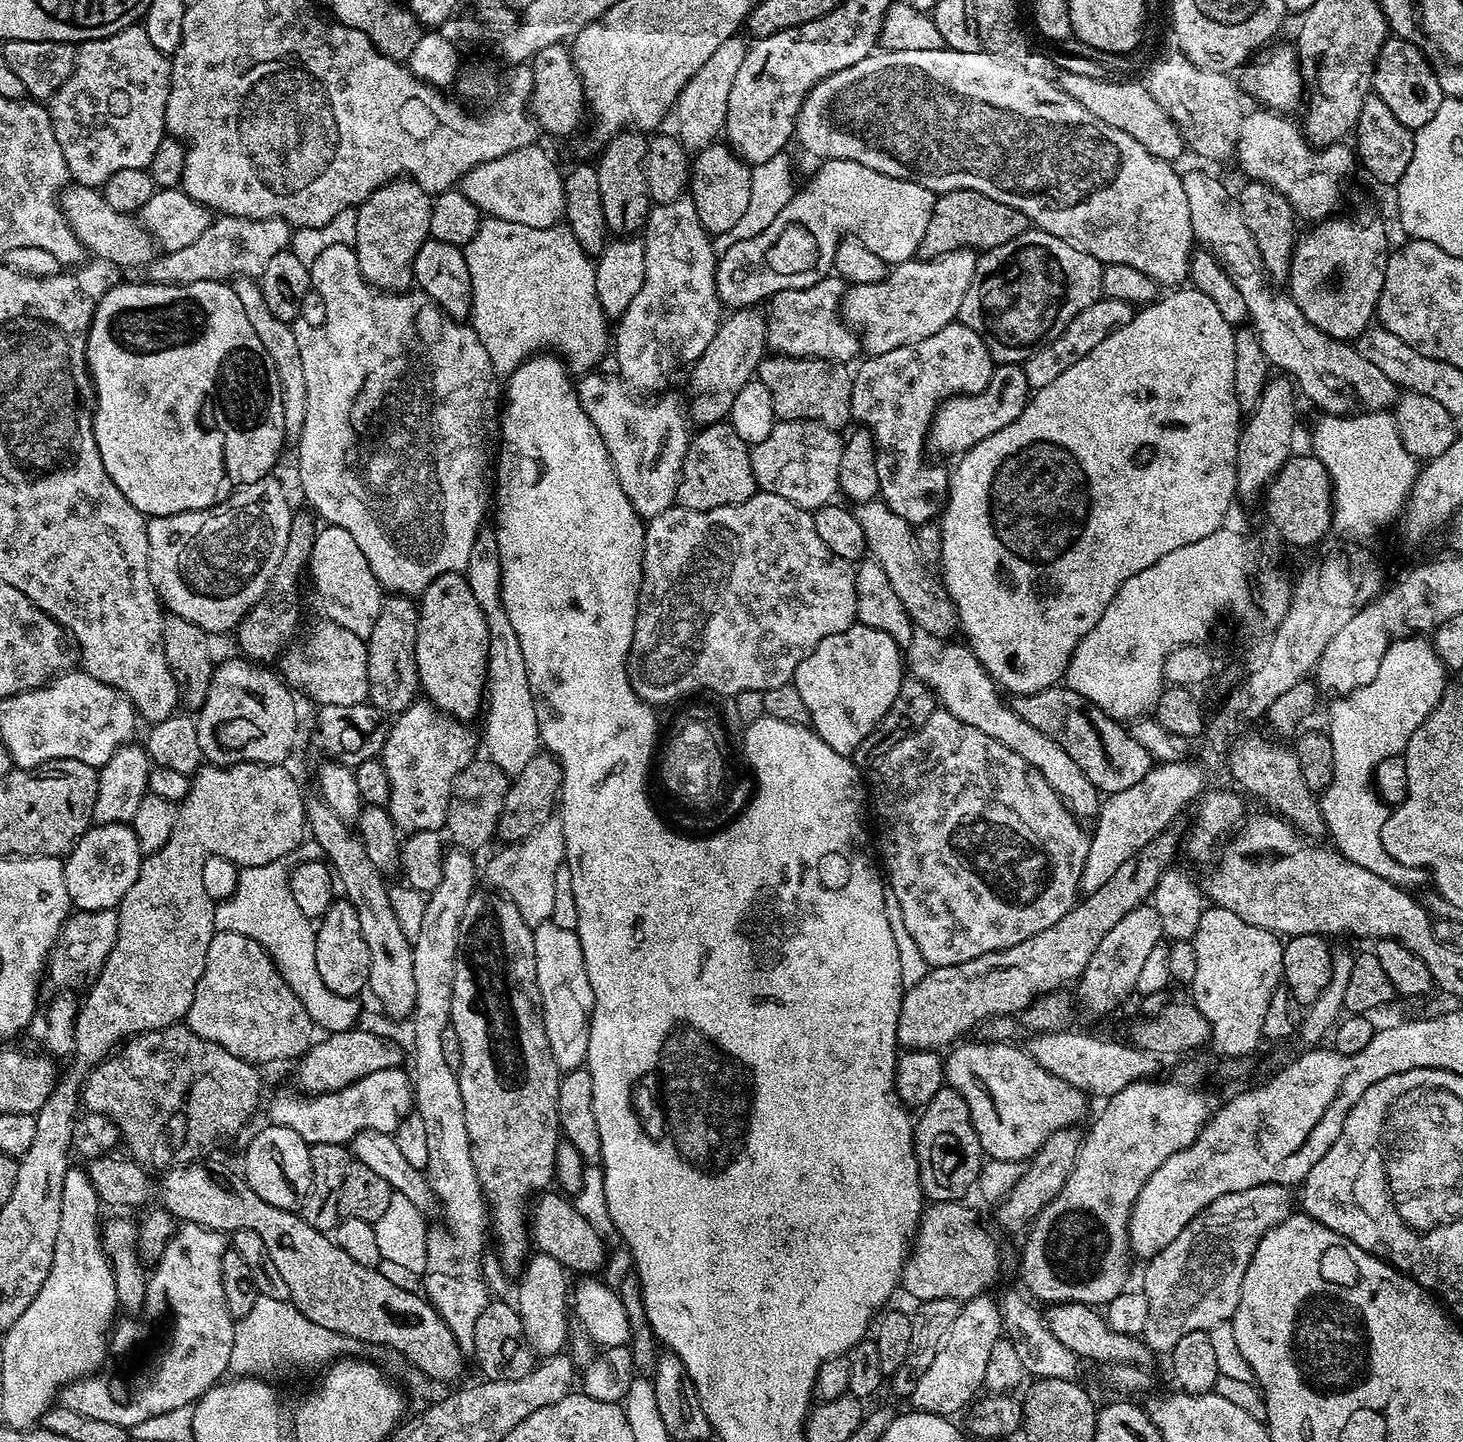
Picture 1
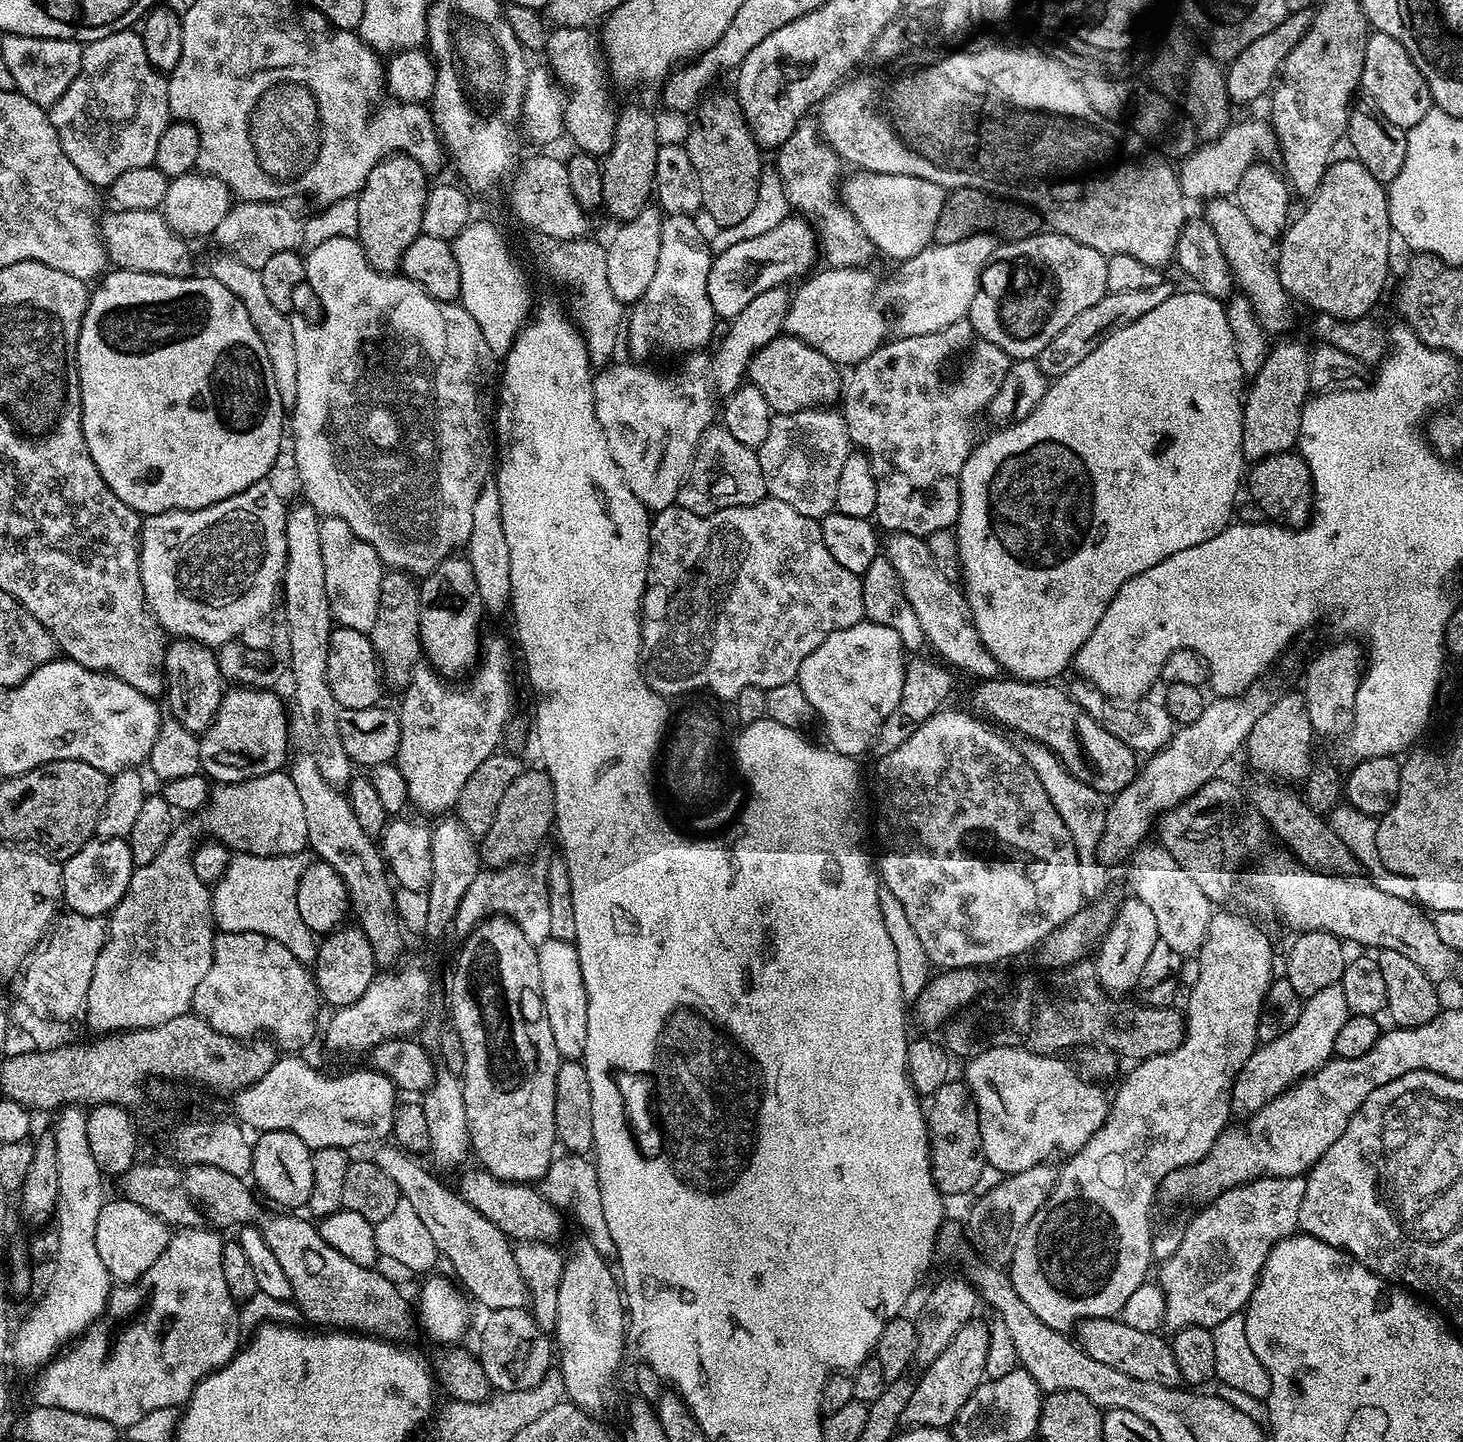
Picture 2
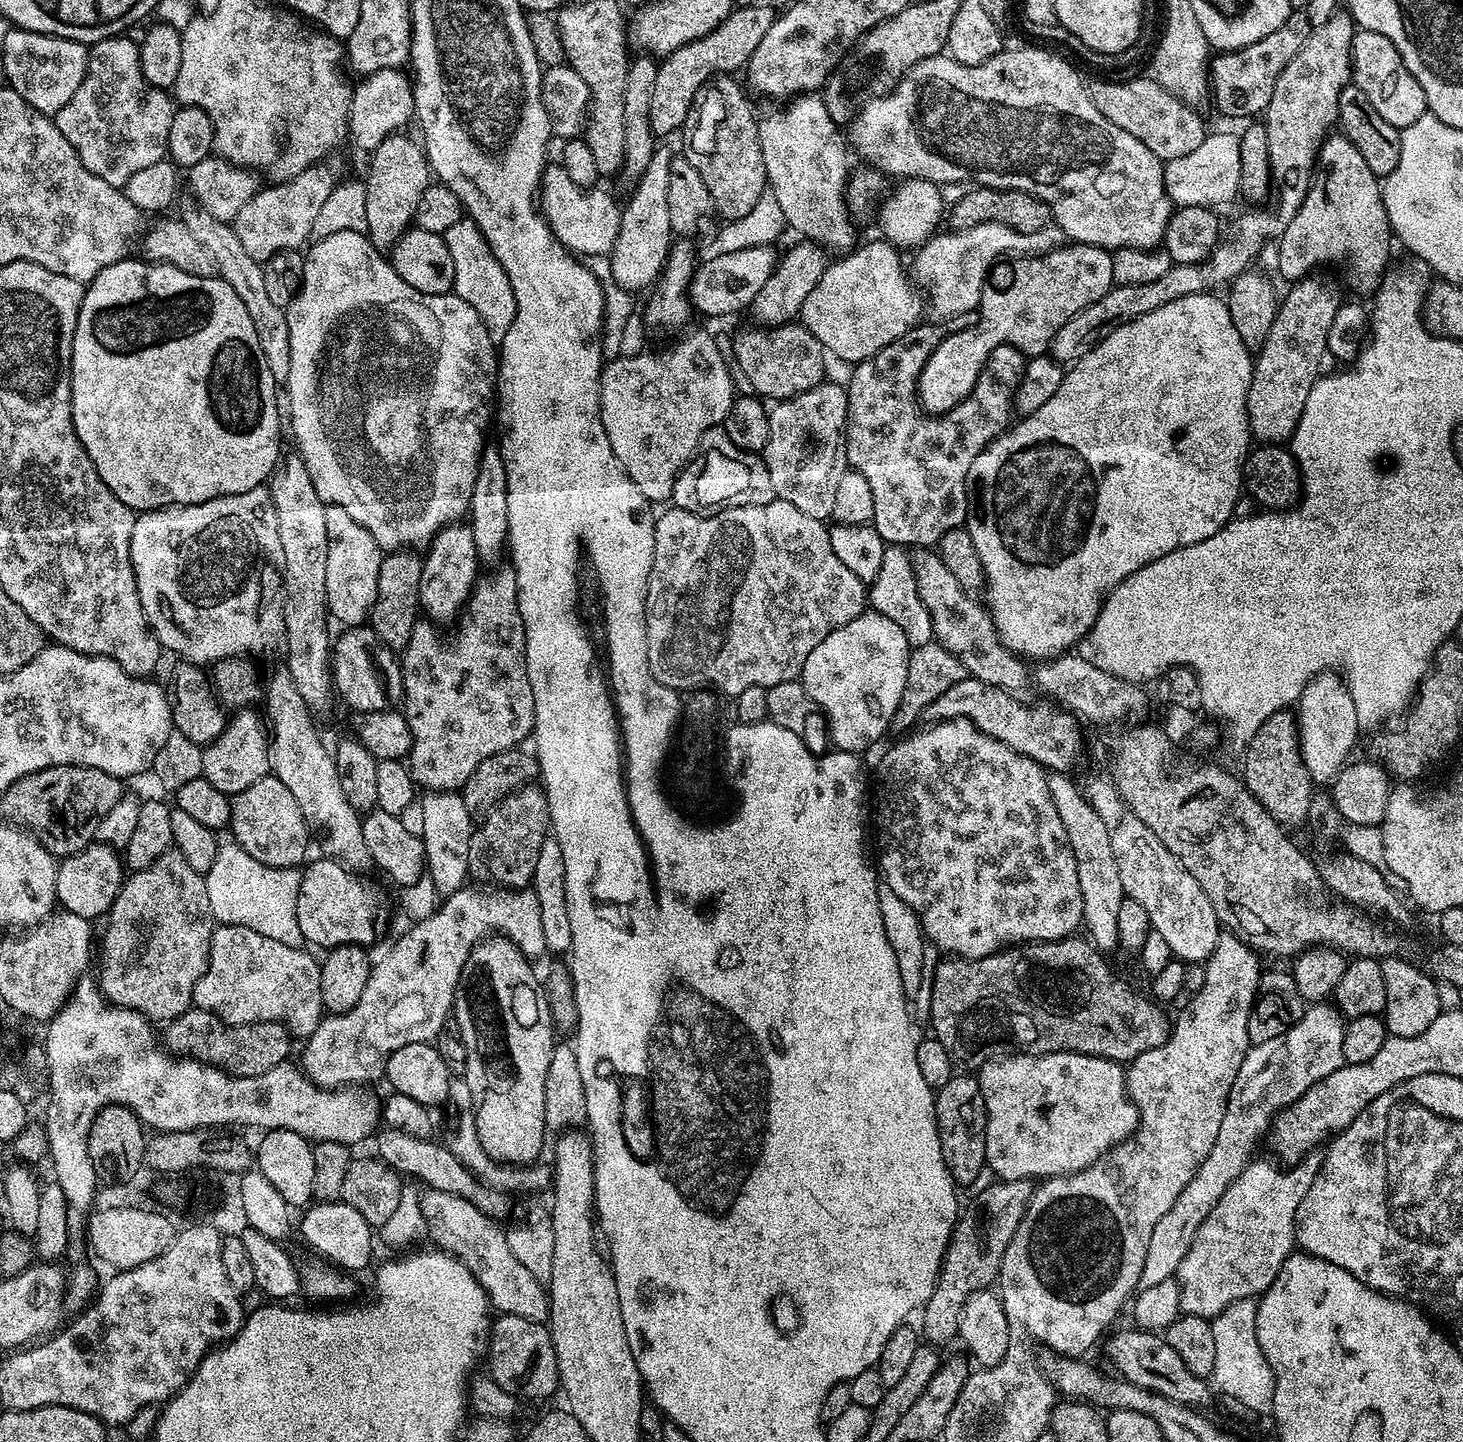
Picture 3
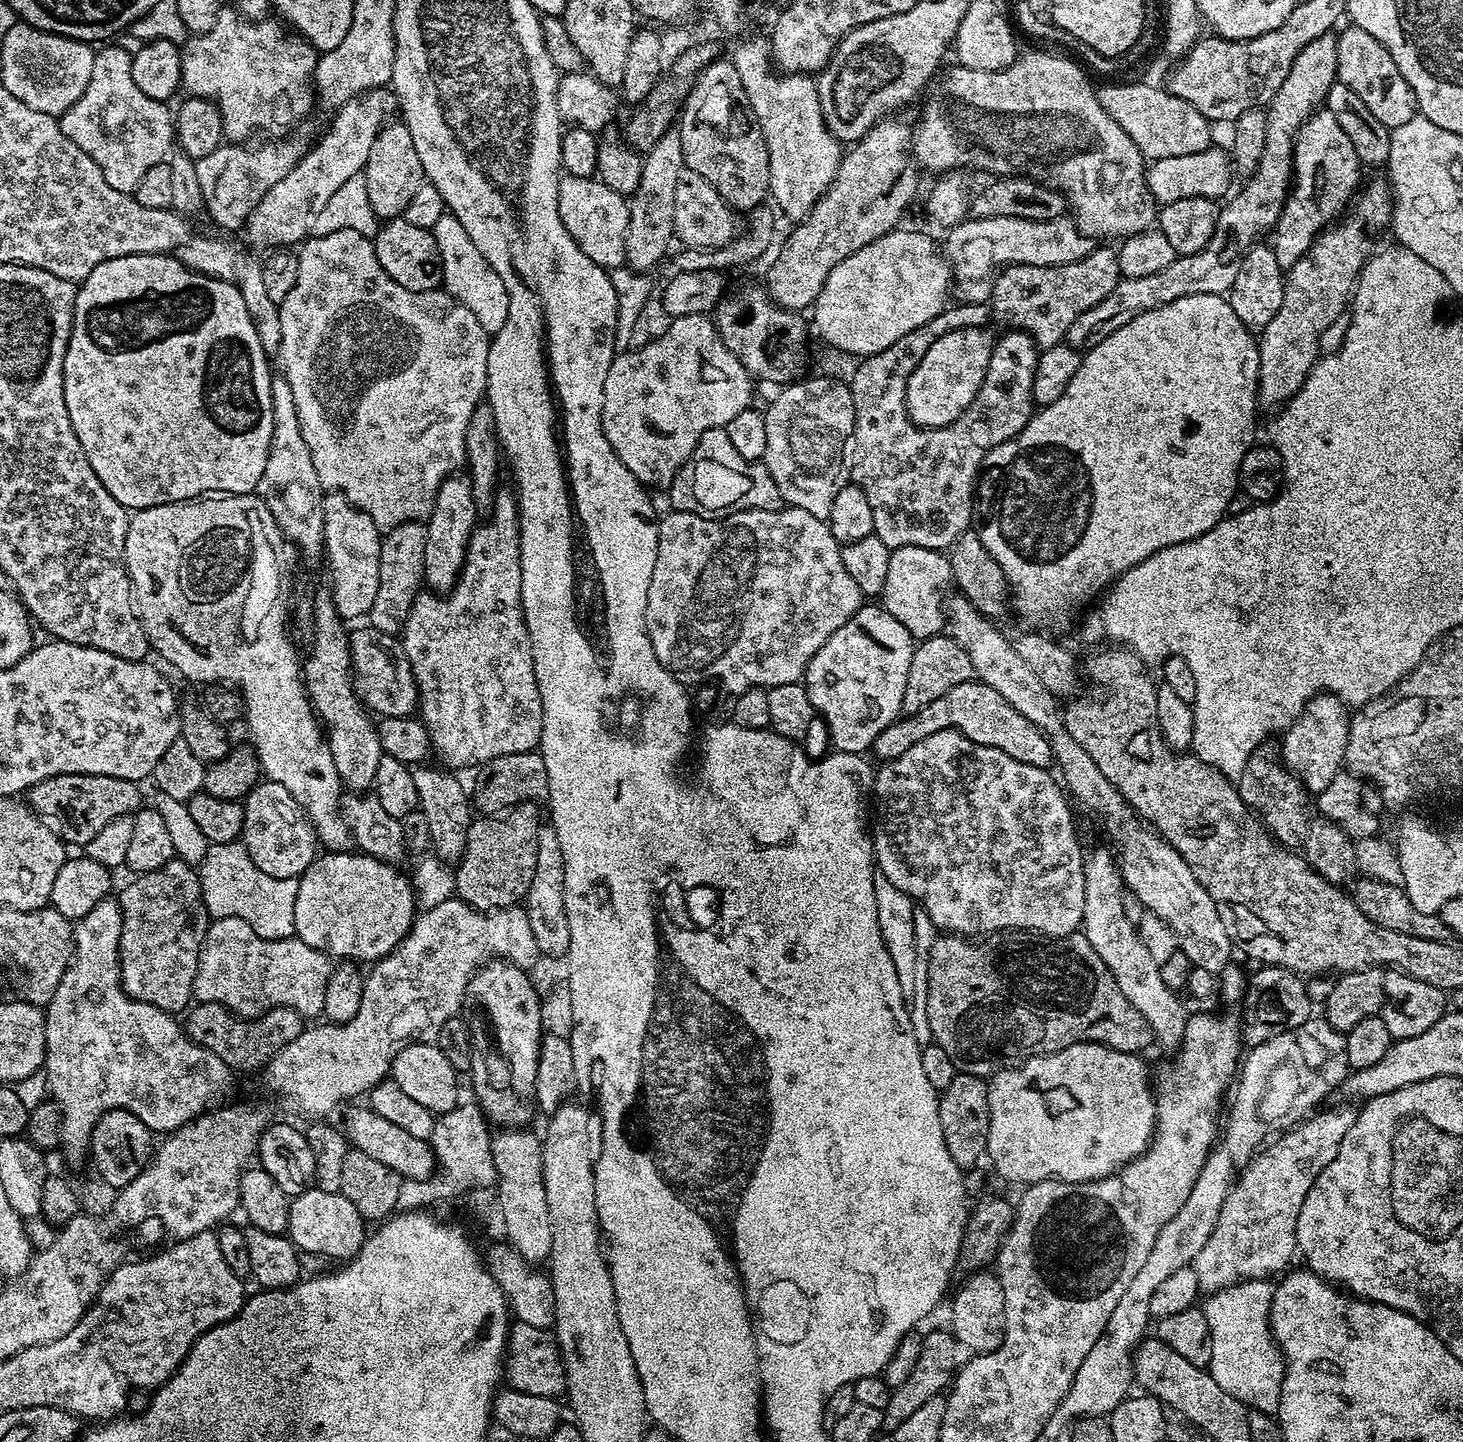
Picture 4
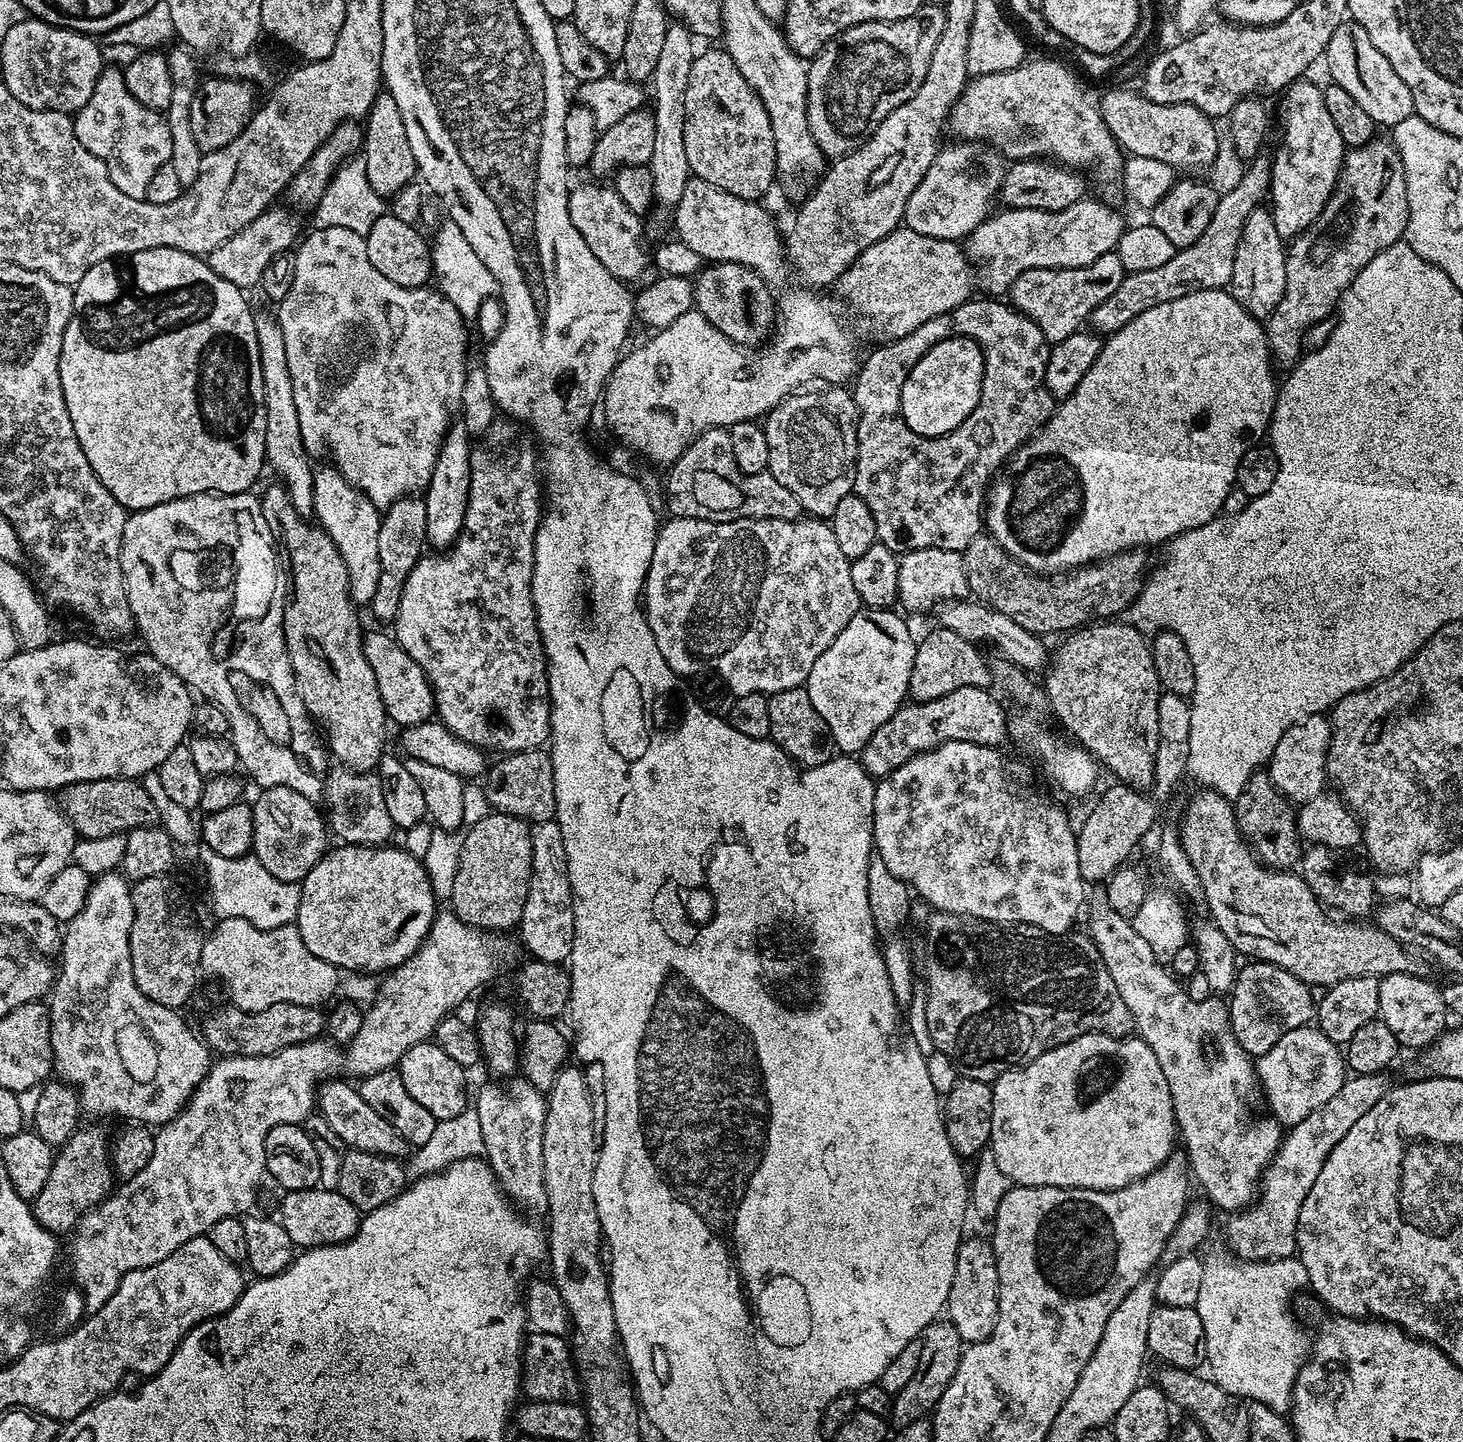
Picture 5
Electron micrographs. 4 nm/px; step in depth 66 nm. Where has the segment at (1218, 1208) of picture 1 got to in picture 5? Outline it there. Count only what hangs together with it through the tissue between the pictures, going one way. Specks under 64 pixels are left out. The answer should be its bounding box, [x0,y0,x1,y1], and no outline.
[1227,1074,1390,1260]

